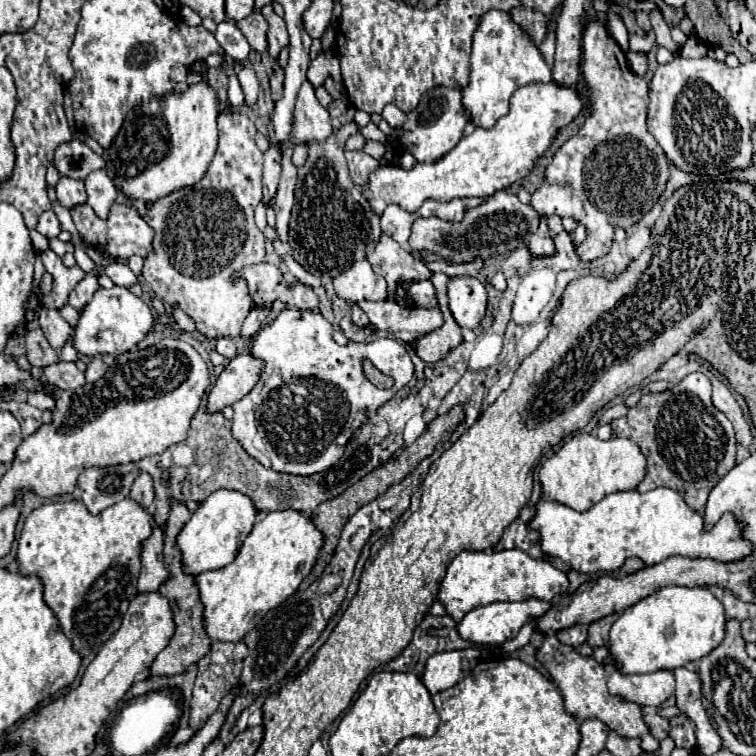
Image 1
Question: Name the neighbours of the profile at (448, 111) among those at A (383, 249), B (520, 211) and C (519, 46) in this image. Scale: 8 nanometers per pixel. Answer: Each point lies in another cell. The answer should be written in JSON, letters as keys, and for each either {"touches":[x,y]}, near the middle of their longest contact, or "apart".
{"A":"apart","B":"apart","C":{"touches":[463,107]}}

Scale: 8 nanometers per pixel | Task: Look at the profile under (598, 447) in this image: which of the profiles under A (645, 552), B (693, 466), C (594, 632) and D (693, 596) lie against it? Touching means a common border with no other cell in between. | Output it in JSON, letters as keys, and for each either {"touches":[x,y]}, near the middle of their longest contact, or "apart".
{"A":{"touches":[591,506]},"B":{"touches":[641,453]},"C":"apart","D":"apart"}

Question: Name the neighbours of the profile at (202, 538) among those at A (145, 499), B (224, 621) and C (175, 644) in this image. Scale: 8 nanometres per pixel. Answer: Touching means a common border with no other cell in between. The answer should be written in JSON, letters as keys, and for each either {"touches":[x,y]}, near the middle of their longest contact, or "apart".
{"A":"apart","B":{"touches":[237,551]},"C":{"touches":[179,550]}}

